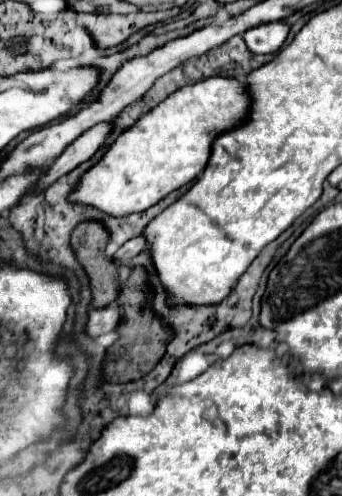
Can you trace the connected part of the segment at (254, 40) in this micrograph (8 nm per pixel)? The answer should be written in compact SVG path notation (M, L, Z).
M273 21L273 23L261 23L245 31L243 39L253 53L275 53L285 43L287 35L289 35L287 23Z

